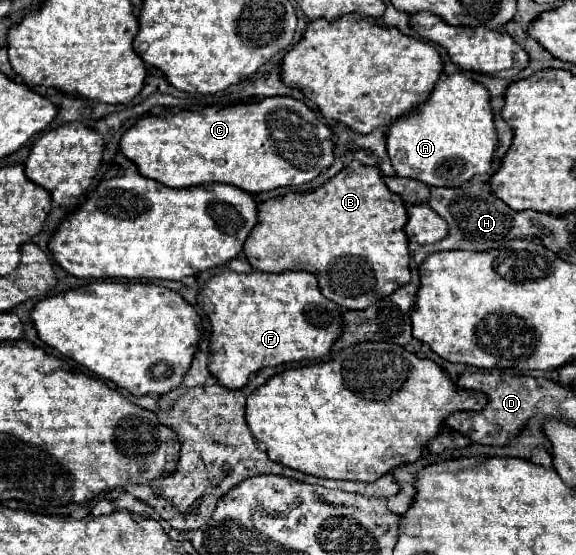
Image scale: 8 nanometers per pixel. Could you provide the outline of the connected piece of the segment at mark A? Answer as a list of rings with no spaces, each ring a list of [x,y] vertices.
[[[450,75],[436,83],[432,97],[416,111],[398,117],[386,135],[386,147],[394,171],[400,177],[418,179],[434,187],[460,187],[476,175],[484,175],[492,169],[492,157],[498,149],[498,133],[494,127],[494,113],[490,107],[490,93],[482,83],[468,79],[466,75]]]

